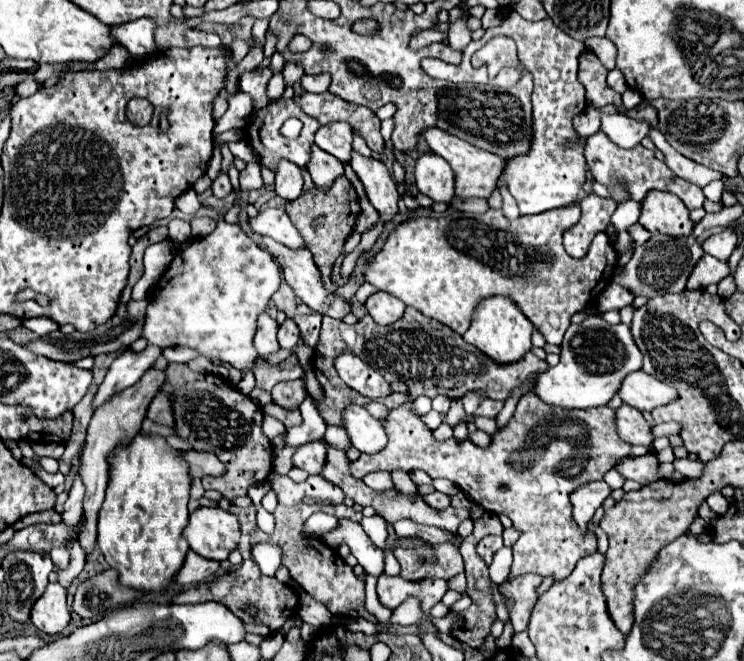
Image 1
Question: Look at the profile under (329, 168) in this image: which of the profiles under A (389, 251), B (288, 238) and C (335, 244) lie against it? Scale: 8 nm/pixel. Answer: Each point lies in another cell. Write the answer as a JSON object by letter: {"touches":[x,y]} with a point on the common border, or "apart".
{"A":"apart","B":"apart","C":{"touches":[330,184]}}

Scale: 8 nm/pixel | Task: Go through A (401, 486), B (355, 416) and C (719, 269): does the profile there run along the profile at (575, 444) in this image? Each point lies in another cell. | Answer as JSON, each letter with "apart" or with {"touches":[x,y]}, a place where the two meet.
{"A":{"touches":[400,469]},"B":{"touches":[386,442]},"C":"apart"}

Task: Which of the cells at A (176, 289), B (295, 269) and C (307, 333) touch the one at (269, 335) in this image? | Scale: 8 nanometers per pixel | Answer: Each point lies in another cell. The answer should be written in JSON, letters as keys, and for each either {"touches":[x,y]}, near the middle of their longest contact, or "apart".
{"A":{"touches":[254,334]},"B":"apart","C":"apart"}

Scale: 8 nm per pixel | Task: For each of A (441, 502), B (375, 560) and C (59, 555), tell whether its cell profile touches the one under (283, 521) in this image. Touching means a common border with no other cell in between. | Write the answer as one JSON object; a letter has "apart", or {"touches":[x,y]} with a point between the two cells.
{"A":"apart","B":{"touches":[327,544]},"C":"apart"}

